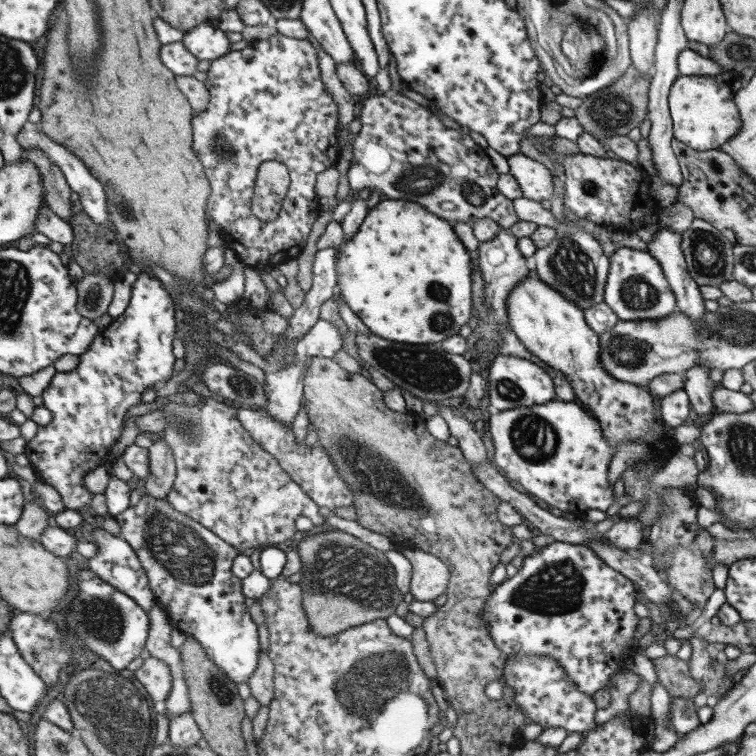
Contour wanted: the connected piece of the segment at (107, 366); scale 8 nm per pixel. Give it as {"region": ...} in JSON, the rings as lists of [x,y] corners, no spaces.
{"region":[[[139,271],[136,274],[135,281],[131,285],[130,299],[123,313],[118,317],[113,318],[113,321],[111,321],[109,326],[99,330],[98,338],[94,338],[91,341],[89,348],[83,352],[83,354],[78,356],[79,363],[75,369],[65,373],[57,371],[42,392],[42,406],[51,412],[52,418],[49,424],[43,427],[37,426],[35,436],[31,441],[25,444],[24,454],[27,456],[31,468],[35,470],[35,474],[41,478],[41,483],[53,488],[53,490],[55,490],[55,492],[57,492],[60,496],[64,510],[74,510],[80,513],[83,508],[87,508],[87,506],[89,506],[93,493],[89,493],[89,491],[83,487],[83,478],[85,478],[85,474],[89,474],[91,470],[94,470],[101,464],[107,464],[109,450],[111,446],[116,443],[121,431],[123,430],[123,420],[125,420],[125,414],[131,406],[141,403],[141,394],[143,394],[143,392],[145,392],[148,388],[153,388],[157,382],[163,384],[171,377],[171,372],[173,372],[173,362],[175,362],[175,357],[173,357],[173,354],[171,353],[171,340],[175,338],[175,327],[175,320],[173,319],[173,302],[171,301],[169,294],[165,291],[165,289],[163,289],[159,279],[156,279],[153,275]]]}

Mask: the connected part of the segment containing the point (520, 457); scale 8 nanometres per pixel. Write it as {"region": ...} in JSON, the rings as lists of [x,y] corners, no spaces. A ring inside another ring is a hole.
{"region":[[[555,398],[539,406],[518,407],[485,415],[485,422],[490,433],[495,465],[503,470],[509,481],[519,484],[529,496],[538,498],[538,503],[563,512],[585,512],[589,508],[605,512],[614,502],[613,484],[607,482],[609,461],[612,458],[609,443],[603,439],[597,420],[577,401],[565,402]]]}

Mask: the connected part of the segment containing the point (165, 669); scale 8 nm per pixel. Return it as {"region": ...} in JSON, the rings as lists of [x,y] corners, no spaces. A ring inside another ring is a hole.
{"region":[[[160,658],[143,659],[141,666],[134,670],[134,676],[158,707],[167,699],[171,691],[172,676],[169,667]]]}

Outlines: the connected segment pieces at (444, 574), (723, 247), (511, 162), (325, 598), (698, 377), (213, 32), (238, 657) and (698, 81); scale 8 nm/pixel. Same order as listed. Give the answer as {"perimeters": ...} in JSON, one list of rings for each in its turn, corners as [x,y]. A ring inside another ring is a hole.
{"perimeters":[[[[403,550],[403,557],[412,568],[408,598],[427,602],[446,591],[450,572],[440,559],[421,550]]],[[[695,218],[687,230],[681,234],[681,252],[686,262],[689,276],[698,286],[719,286],[722,282],[732,279],[732,248],[733,244],[714,226],[704,220]]],[[[523,153],[506,157],[506,161],[509,168],[508,173],[515,178],[523,198],[535,202],[551,199],[553,177],[549,174],[550,169]]],[[[337,529],[309,536],[301,534],[297,536],[294,548],[301,559],[301,567],[298,570],[302,575],[298,581],[301,589],[301,606],[310,630],[317,636],[334,636],[351,626],[385,619],[394,613],[399,602],[406,600],[393,584],[393,570],[384,554],[371,548],[369,544],[363,544],[351,534]]],[[[699,361],[685,371],[683,389],[688,396],[690,408],[699,417],[709,414],[715,408],[711,403],[711,393],[715,387],[719,387],[719,383],[715,385],[709,379],[708,371],[708,366],[704,366],[704,363]]],[[[197,25],[184,31],[182,37],[184,47],[197,59],[197,61],[213,61],[225,56],[229,41],[223,31],[209,25]]],[[[132,483],[127,508],[113,516],[119,525],[119,535],[137,556],[145,571],[149,590],[152,590],[157,604],[166,611],[171,626],[197,641],[210,661],[213,661],[233,684],[246,683],[255,670],[259,643],[257,629],[251,621],[245,597],[241,592],[241,580],[233,576],[230,566],[239,552],[227,542],[218,538],[201,523],[177,512],[165,498],[153,498],[144,493],[141,486]]],[[[728,74],[717,76],[679,76],[673,81],[668,92],[668,111],[672,120],[672,138],[685,144],[693,150],[715,150],[724,144],[725,140],[734,136],[740,129],[740,118],[733,97],[737,84],[733,76]]]]}

